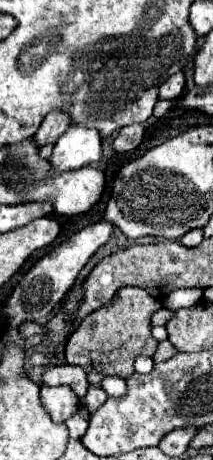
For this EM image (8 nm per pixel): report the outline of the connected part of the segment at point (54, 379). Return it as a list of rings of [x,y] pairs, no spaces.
[[[68,363],[66,365],[50,365],[42,375],[42,383],[48,387],[68,385],[74,389],[74,393],[80,399],[86,395],[86,389],[89,387],[84,369],[80,369],[78,365],[68,365]]]

